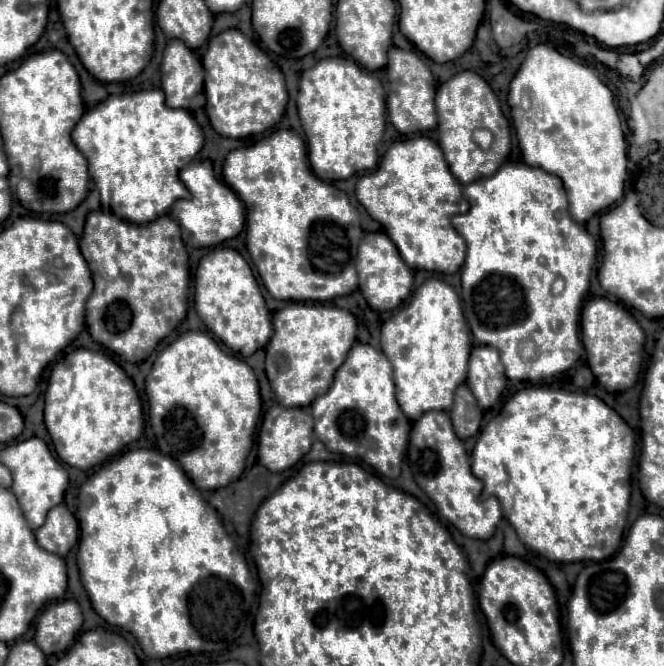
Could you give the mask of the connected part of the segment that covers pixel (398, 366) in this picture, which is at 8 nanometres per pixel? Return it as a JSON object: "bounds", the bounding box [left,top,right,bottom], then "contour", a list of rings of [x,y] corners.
{"bounds":[381,279,471,421],"contour":[[[427,279],[389,321],[381,327],[381,347],[393,365],[397,403],[401,411],[417,421],[427,411],[447,411],[455,389],[467,379],[471,333],[459,297],[441,279]]]}

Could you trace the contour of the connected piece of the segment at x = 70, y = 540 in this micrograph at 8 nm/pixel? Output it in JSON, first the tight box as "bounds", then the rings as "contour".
{"bounds":[35,505,77,557],"contour":[[[57,505],[47,513],[47,521],[41,529],[37,529],[35,537],[43,549],[65,557],[77,543],[77,531],[75,517],[65,505]]]}

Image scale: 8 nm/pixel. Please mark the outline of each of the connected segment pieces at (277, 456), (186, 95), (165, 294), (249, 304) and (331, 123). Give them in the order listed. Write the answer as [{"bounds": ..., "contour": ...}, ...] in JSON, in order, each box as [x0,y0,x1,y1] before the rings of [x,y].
[{"bounds":[257,405,313,471],"contour":[[[273,405],[265,417],[263,425],[259,429],[259,447],[257,455],[261,465],[265,465],[269,471],[285,471],[293,467],[309,449],[313,443],[313,417],[301,409],[301,407],[281,407]]]},{"bounds":[161,39,203,109],"contour":[[[173,39],[167,43],[161,65],[161,83],[169,107],[187,109],[191,99],[203,91],[203,65],[183,41]]]},{"bounds":[81,211,190,365],"contour":[[[93,211],[87,215],[85,233],[81,239],[81,253],[89,265],[94,285],[93,295],[85,305],[86,323],[91,337],[129,363],[139,365],[153,353],[157,343],[179,325],[173,323],[179,321],[179,317],[175,319],[175,309],[183,309],[183,319],[187,315],[186,298],[190,284],[188,254],[179,225],[167,215],[151,221],[149,225],[133,225],[115,217],[113,213]]]},{"bounds":[195,247,273,357],"contour":[[[219,247],[207,253],[195,271],[195,309],[201,321],[219,337],[229,349],[241,353],[243,357],[253,355],[257,349],[263,349],[273,335],[271,313],[265,305],[257,279],[235,249]]]},{"bounds":[297,57,385,181],"contour":[[[331,57],[303,71],[297,109],[309,143],[309,161],[323,181],[343,181],[377,165],[377,143],[385,131],[385,89],[353,59]]]}]

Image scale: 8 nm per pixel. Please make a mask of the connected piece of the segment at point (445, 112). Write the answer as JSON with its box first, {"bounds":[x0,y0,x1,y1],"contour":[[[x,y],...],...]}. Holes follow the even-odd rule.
{"bounds":[435,71,511,185],"contour":[[[461,71],[459,75],[455,75],[449,81],[439,85],[437,97],[435,97],[435,107],[437,107],[438,143],[445,153],[451,173],[463,185],[469,185],[481,177],[493,175],[511,151],[511,129],[509,129],[509,121],[503,115],[495,93],[487,85],[487,81],[473,71]],[[479,127],[487,127],[495,135],[495,141],[489,151],[483,151],[473,141],[473,131]]]}

